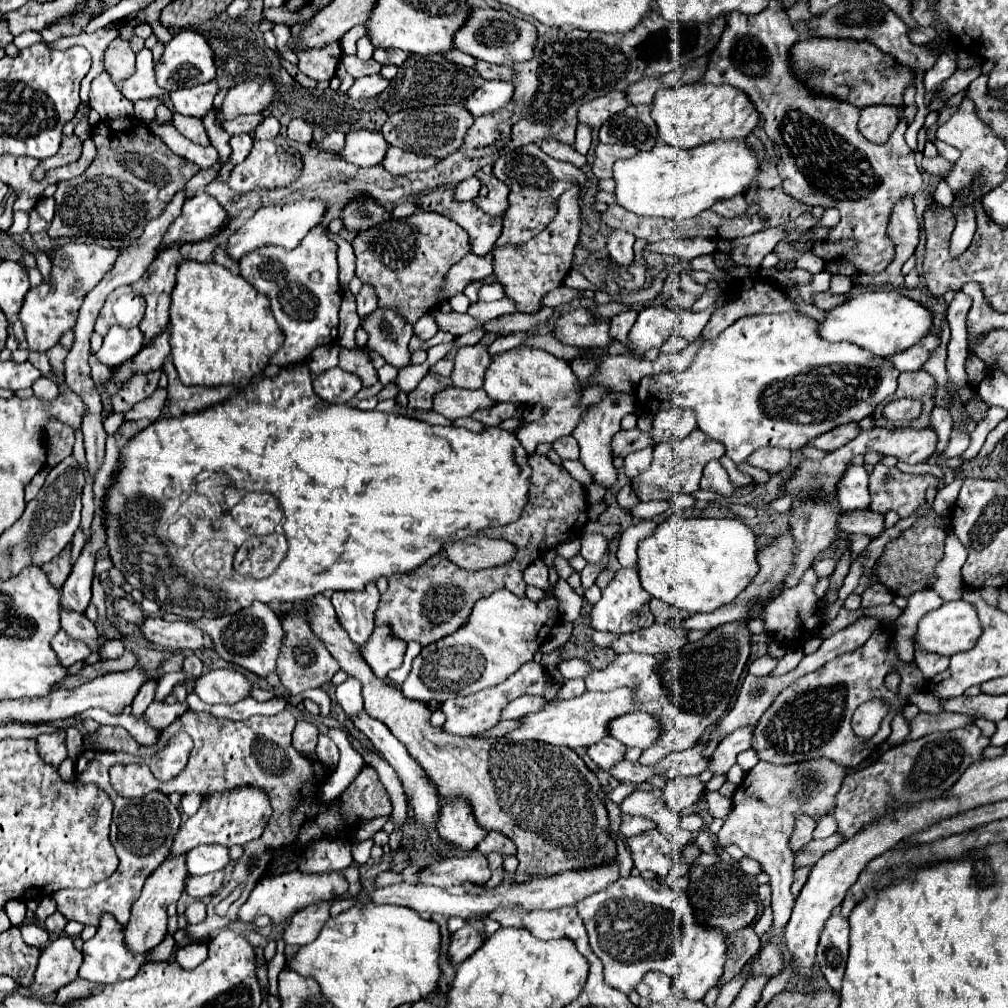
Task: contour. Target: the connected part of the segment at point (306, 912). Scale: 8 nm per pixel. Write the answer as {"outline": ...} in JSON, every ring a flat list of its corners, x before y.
{"outline":[[318,902,316,906,308,906,302,912,294,914,282,934,286,946,304,946,314,942,314,938,318,938,324,922,330,916,330,904,332,902]]}

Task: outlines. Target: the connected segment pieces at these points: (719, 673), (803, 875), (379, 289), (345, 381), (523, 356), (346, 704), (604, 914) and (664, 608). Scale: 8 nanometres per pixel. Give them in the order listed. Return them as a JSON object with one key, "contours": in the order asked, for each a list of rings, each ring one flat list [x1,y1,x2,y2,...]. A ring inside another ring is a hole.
{"contours":[[[742,618,742,622,730,622,730,624,722,624,714,630,710,630,702,640,686,644,684,648,676,650,676,652,668,652,668,654,658,654,658,656,648,656,648,654,622,654,616,656,614,662,604,668,604,670,594,670,594,674,590,674,590,678,586,678,586,690,612,690,618,686,630,686,636,694,638,694,638,710,646,712,650,716,654,716,660,726,662,726,662,734,658,736,658,740,654,742,654,746,646,748,640,756,640,764,646,766,654,766,656,762,660,762,666,754,678,752,678,750,688,750,696,744,696,740,710,730,712,726,718,724,718,718,728,710,728,704,736,692,740,674,744,670,744,664,748,662,750,656,750,646,752,646,752,634,746,628,746,622]],[[800,868,800,870,794,872,794,884,792,884,792,896,794,896,794,898,800,894,802,886,806,884,808,874,810,874,810,868]],[[416,212,408,218,392,218,380,226,372,226,372,230,364,230,354,238,352,248,356,254,356,276,362,284,372,284,378,296,378,308,394,308,400,312,400,318,416,324,422,314,442,304,436,294,444,284,444,276,454,262,470,252,470,242,466,230,462,230,454,220,436,212]],[[340,368,326,370,314,378,314,392,318,398,326,400,326,404,344,404,352,396,356,396,362,388,362,382]],[[518,346,508,352,496,354,492,358,490,368,486,370,482,388,490,394,490,398,494,398,498,402,544,404,548,408,540,420,530,422,516,432,520,444,526,448,528,454,532,454,538,444,546,444,546,442,550,444,550,442,558,440,560,436,572,434,582,412,586,410,586,408,578,406,578,400,580,400,578,378,572,372,570,364,562,358,556,358,548,352,544,352,544,350,532,350,526,346]],[[348,678,346,682,336,686,336,700,338,700,338,704,344,708,344,712,348,716,364,710,360,692,362,692,362,686,360,686,358,678]],[[642,876,618,878,608,888,578,902,576,909,588,932,594,954,598,958,602,958,602,962,604,962,606,984,610,984,612,988,618,988,626,994,638,986,640,978,646,972,656,970,656,972,668,974,672,983,673,995,676,998,702,1000,706,996,706,992,716,986,718,978,724,972,726,934,718,928,714,930,714,928,696,924,686,894,672,892,668,886,662,886,658,880,644,880]],[[656,598,650,600,650,610,652,610,652,614,654,614,654,618,656,618,658,624,666,624,666,622,678,620,678,618,684,620,684,618,690,616,688,612,682,612,676,606,670,606,670,604,666,604,662,600,656,600]]]}

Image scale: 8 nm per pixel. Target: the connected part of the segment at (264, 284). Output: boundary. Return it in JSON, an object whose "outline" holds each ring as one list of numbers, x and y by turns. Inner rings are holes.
{"outline":[[316,226,308,232,308,236,294,250,286,250,282,246,262,246,262,250,252,250,240,258,240,276,246,278,258,292,262,292,270,300,272,314,284,332,284,344,278,352,270,356,270,364,286,366,304,362,310,356,314,346,330,344,338,340,338,310,342,302,342,288,338,284,338,264,336,264,336,242,328,238,326,226]]}

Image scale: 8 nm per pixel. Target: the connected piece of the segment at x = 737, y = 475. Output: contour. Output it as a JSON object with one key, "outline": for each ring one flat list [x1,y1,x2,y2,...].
{"outline":[[722,456,720,462,722,462,722,466,726,468,726,472,728,472,728,476,730,476,730,482,732,482,734,486,748,486,748,484,752,482,752,476,742,474,742,472,736,468,736,464,734,464,728,456]]}

